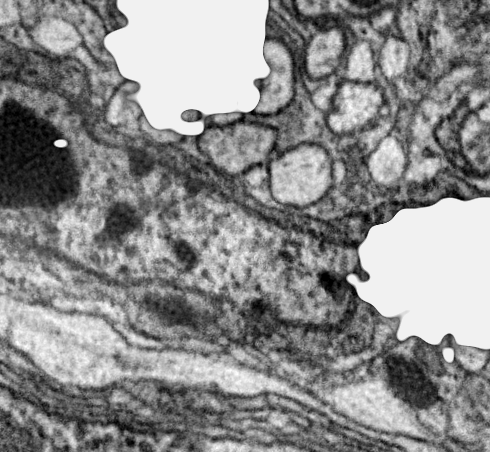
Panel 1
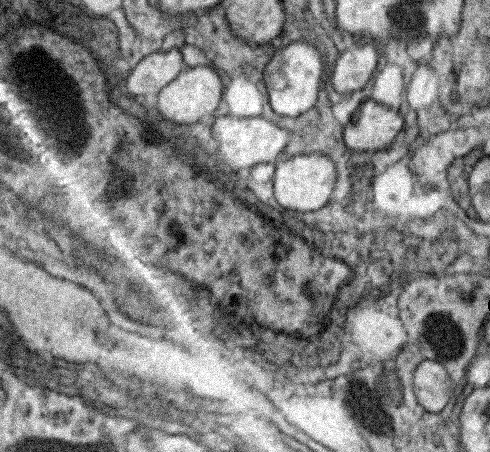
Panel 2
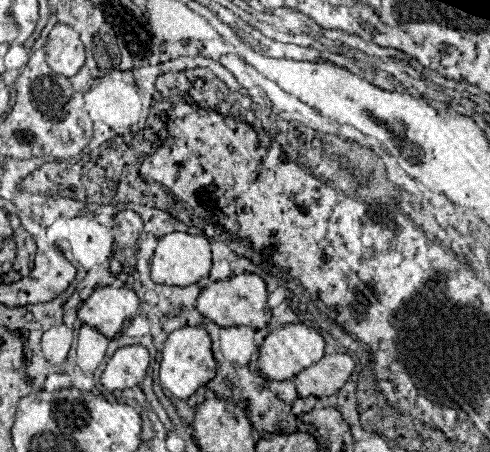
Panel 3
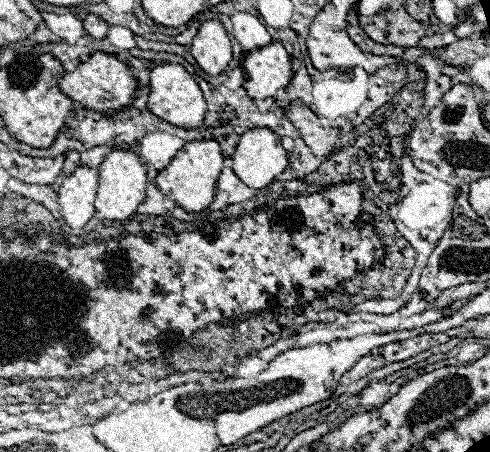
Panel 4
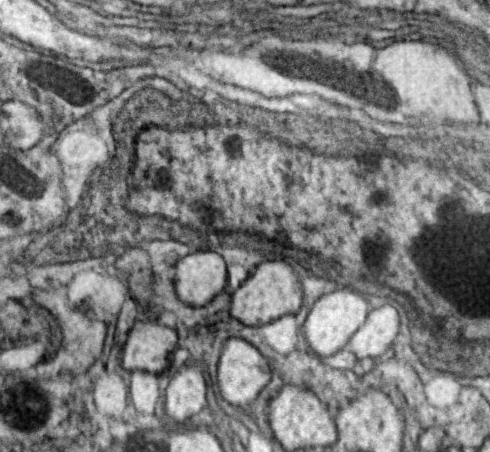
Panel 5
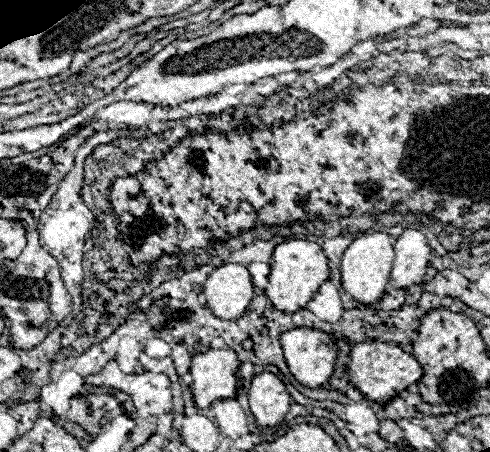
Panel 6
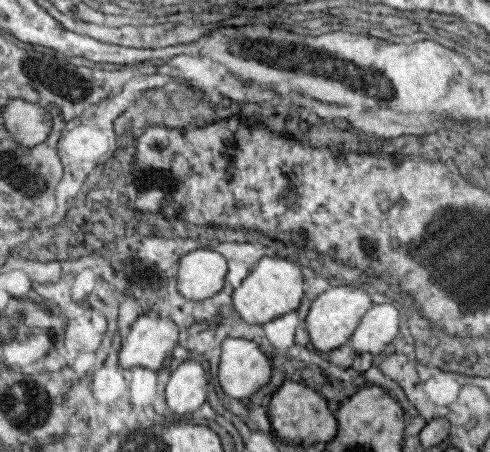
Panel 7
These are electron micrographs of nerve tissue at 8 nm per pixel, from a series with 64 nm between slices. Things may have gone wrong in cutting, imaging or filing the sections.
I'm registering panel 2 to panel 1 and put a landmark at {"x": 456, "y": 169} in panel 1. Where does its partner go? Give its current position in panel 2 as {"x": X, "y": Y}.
{"x": 459, "y": 209}

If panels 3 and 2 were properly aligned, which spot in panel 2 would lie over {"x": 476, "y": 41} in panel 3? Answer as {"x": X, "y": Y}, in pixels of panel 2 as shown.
{"x": 28, "y": 429}

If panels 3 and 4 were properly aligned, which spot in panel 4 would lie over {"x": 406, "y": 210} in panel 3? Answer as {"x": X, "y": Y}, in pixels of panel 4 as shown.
{"x": 156, "y": 361}

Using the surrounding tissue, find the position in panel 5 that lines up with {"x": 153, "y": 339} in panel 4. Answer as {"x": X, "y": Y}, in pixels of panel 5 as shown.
{"x": 381, "y": 174}

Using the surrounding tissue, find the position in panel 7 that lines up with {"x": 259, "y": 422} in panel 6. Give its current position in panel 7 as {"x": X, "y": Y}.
{"x": 167, "y": 406}

